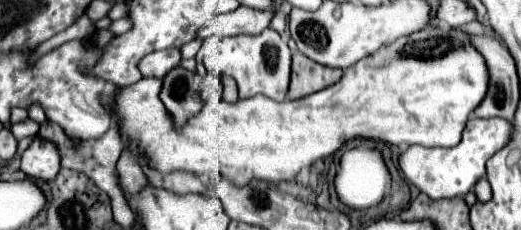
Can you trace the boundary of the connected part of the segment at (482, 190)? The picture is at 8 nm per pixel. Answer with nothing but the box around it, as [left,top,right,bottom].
[476,177,492,203]

